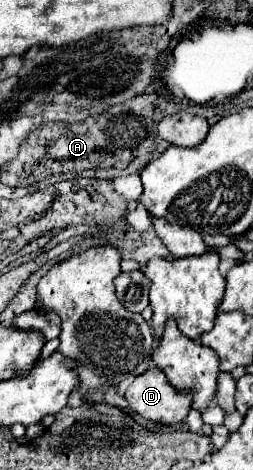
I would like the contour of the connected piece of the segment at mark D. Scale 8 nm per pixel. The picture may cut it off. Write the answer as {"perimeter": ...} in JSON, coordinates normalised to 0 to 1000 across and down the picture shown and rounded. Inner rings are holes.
{"perimeter":[[[593,781],[569,798],[538,802],[490,845],[514,857],[514,870],[561,891],[640,904],[719,900],[759,853],[743,840],[680,828],[625,781]]]}

